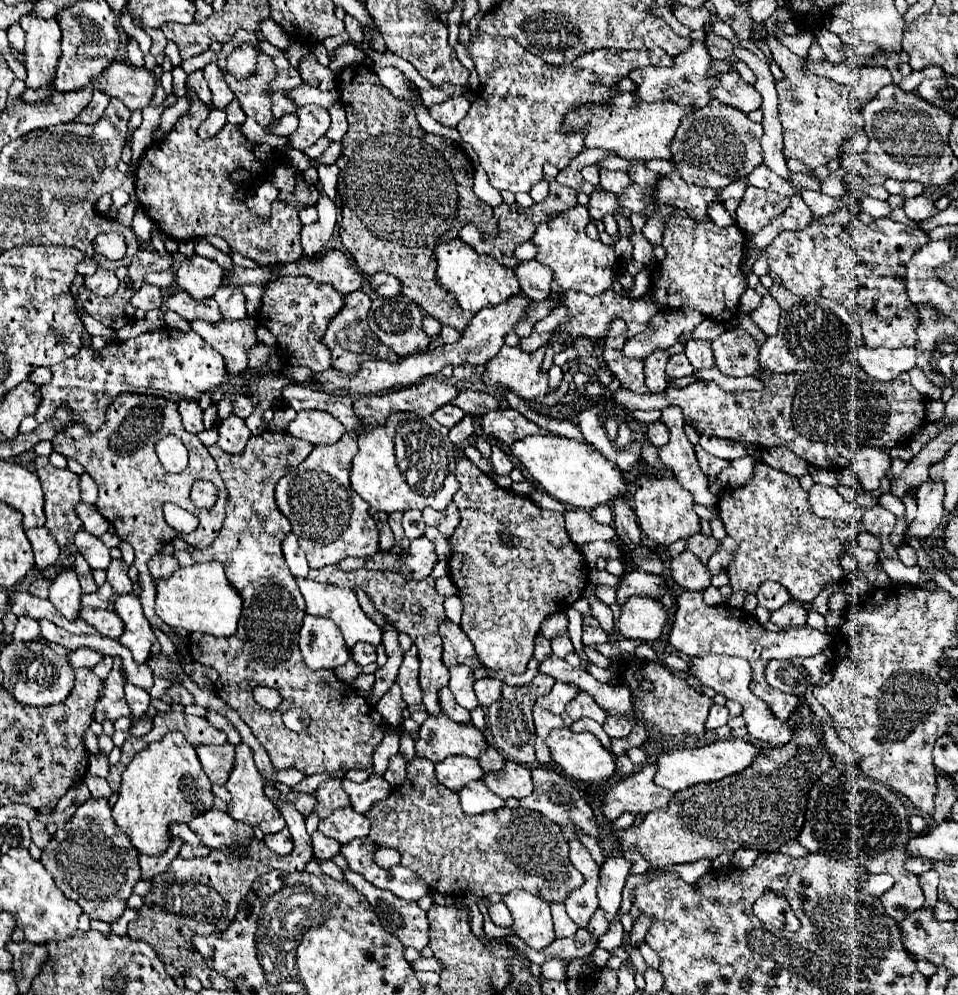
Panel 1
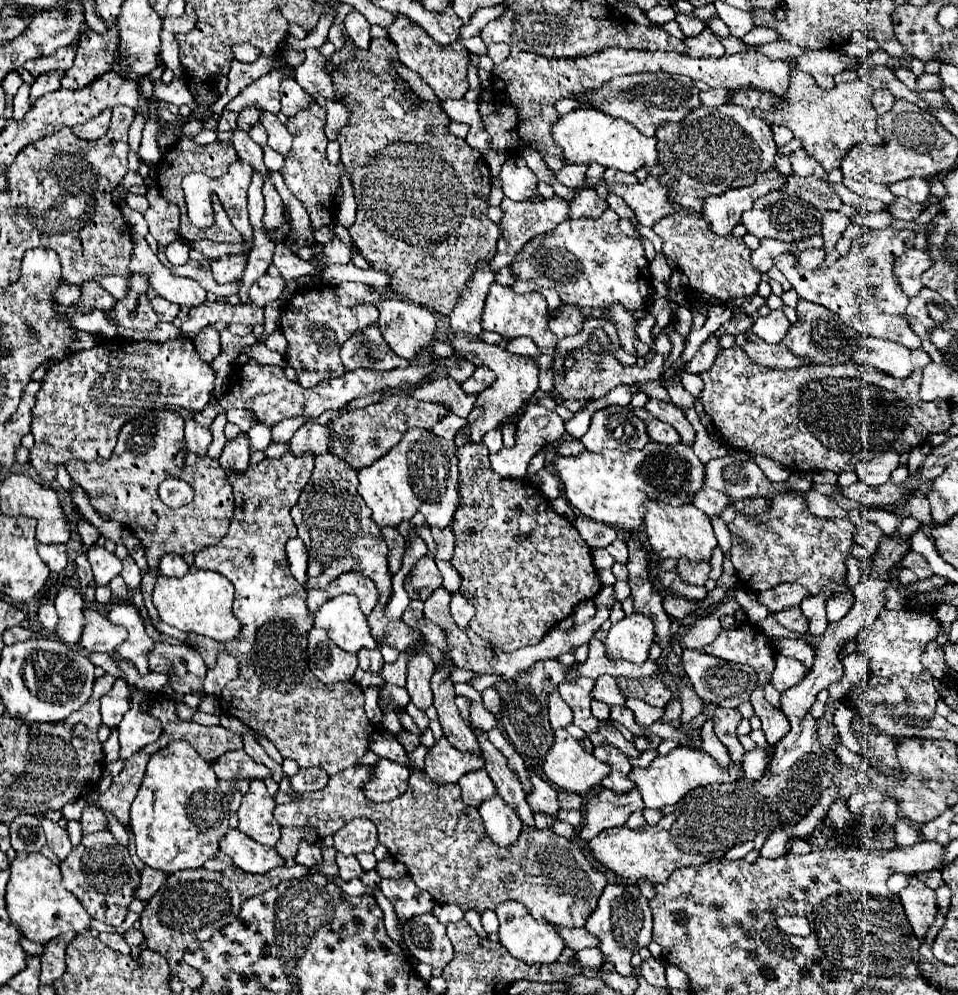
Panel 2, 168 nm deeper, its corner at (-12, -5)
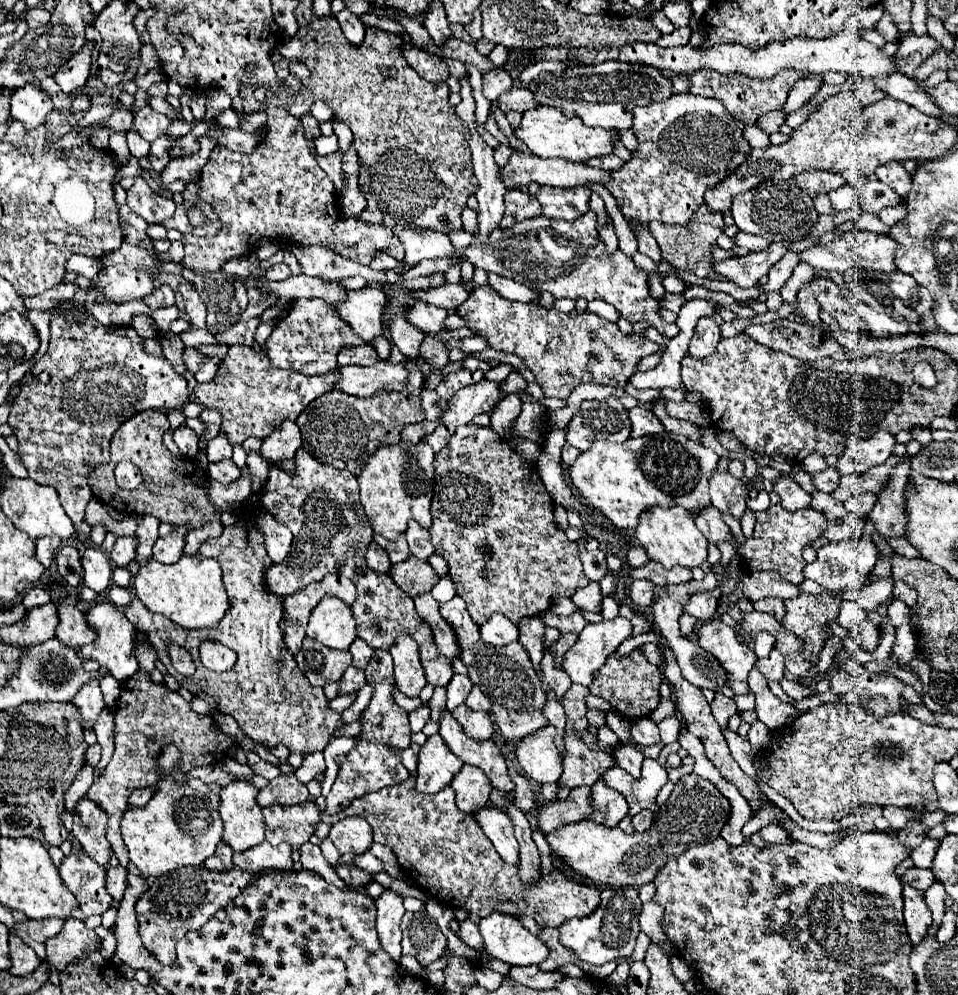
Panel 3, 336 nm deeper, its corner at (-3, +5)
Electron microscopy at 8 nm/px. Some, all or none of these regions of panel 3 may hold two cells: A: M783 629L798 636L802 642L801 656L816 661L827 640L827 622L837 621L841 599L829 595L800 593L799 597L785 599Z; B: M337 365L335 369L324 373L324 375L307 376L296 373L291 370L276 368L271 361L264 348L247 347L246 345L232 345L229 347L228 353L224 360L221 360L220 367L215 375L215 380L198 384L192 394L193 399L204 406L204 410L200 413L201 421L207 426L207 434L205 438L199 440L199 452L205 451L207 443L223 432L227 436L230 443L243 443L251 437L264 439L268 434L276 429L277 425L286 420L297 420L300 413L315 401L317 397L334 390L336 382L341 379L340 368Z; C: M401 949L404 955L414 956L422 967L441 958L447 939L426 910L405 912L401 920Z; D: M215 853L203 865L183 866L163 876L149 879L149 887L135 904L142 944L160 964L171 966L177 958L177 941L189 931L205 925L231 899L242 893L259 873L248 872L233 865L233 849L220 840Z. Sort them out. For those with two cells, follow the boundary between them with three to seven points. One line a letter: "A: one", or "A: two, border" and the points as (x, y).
A: one
B: two, border (204, 408), (215, 407), (220, 413), (219, 431)
C: one
D: two, border (233, 865), (225, 871), (211, 871), (208, 868), (202, 867)

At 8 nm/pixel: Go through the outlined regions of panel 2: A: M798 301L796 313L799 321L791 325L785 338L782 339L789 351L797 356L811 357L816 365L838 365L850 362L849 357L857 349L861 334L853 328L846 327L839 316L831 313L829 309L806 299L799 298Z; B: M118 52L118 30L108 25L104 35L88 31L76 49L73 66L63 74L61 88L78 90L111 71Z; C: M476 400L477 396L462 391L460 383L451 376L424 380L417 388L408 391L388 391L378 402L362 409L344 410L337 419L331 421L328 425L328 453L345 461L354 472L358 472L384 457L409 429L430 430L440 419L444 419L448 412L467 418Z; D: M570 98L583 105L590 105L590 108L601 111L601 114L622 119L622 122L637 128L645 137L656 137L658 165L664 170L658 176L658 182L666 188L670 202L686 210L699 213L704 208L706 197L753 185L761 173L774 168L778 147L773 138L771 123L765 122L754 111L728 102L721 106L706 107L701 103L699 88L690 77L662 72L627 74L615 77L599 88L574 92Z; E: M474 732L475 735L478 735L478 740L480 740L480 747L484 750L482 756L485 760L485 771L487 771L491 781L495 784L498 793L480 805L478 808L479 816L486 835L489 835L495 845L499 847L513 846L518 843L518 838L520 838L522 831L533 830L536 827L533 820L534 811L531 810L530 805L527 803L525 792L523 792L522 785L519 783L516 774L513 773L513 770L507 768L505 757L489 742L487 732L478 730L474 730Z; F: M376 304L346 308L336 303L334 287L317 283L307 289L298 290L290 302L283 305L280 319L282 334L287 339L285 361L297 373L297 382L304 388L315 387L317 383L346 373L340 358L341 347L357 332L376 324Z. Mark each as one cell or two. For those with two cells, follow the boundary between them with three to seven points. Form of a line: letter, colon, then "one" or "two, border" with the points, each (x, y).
A: one
B: one
C: two, border (407, 391), (410, 396), (416, 399), (442, 405), (447, 412)
D: two, border (702, 104), (694, 107), (681, 120), (661, 122), (656, 127), (654, 136)
E: two, border (498, 794), (519, 817), (522, 830)
F: one

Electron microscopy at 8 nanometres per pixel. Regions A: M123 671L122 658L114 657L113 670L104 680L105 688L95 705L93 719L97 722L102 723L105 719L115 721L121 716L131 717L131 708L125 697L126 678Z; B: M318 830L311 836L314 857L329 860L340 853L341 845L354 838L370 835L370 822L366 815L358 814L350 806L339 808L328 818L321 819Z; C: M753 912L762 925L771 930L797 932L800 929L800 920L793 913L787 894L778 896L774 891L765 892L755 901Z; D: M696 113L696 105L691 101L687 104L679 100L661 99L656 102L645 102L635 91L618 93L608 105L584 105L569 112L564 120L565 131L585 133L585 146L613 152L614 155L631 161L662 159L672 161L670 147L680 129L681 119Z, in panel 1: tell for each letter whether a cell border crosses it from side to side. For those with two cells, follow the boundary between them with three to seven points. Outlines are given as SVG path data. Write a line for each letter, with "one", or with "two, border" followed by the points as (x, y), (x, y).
A: one
B: two, border (318, 830), (336, 839), (341, 844)
C: one
D: one

